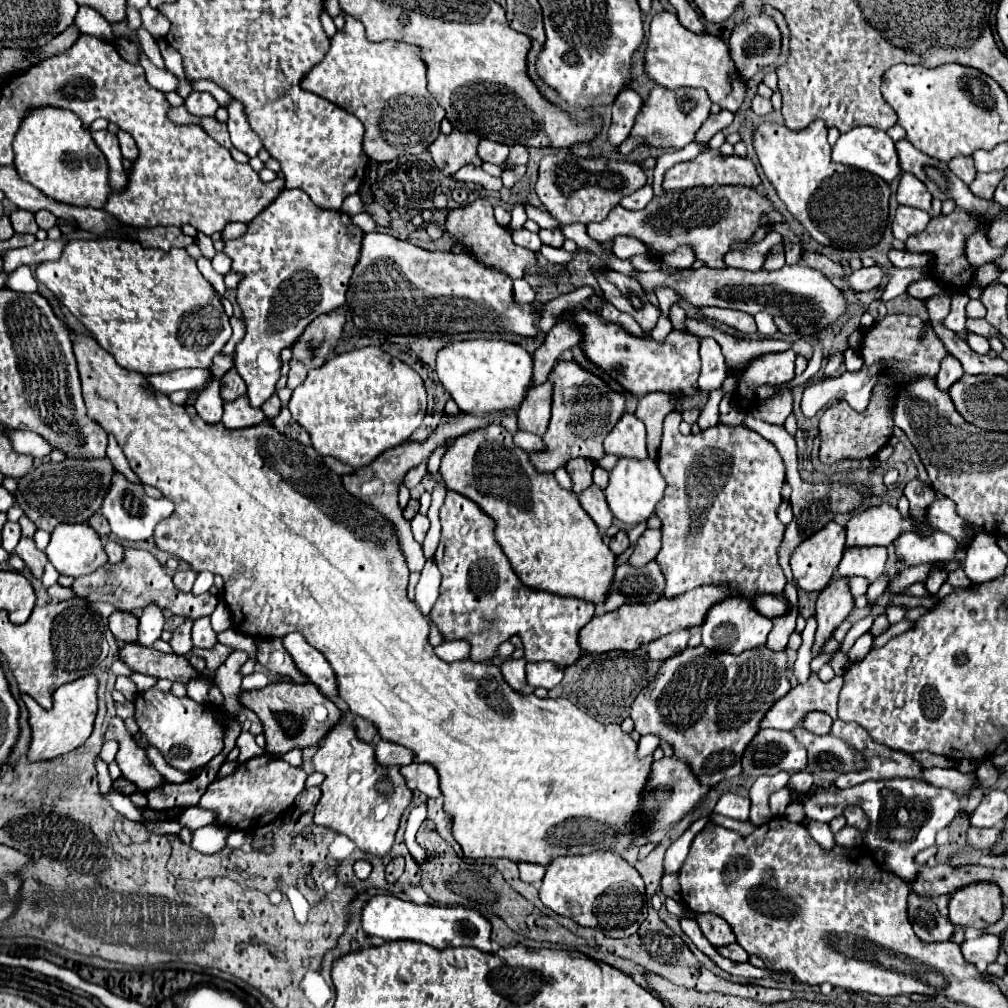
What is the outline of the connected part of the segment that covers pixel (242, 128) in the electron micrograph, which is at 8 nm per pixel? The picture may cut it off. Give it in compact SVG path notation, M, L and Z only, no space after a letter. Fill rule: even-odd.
M234 101L228 105L228 131L230 131L230 137L232 137L232 143L236 149L240 149L242 153L246 153L248 157L256 157L258 151L262 149L262 143L260 143L260 137L256 137L256 133L252 131L248 119L246 119L246 113L242 109L244 105Z

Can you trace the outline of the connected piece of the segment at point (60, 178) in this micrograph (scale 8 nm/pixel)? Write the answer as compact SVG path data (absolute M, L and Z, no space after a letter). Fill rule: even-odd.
M50 105L30 109L14 135L12 147L18 175L26 183L40 189L46 197L76 207L104 207L110 193L108 163L96 147L90 131L72 111Z

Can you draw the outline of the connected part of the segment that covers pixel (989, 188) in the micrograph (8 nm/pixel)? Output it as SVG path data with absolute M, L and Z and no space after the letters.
M990 171L990 173L978 173L976 179L970 183L970 191L982 199L992 199L996 185L1002 181L1006 173L1004 171Z

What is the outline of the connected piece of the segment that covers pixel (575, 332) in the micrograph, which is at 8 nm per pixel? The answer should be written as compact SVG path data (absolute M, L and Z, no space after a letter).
M564 315L552 329L550 333L546 335L544 343L534 351L532 359L534 359L534 375L532 375L532 383L530 387L534 385L540 385L548 379L548 373L552 371L556 359L570 347L578 345L582 341L582 331L580 331L580 325L576 325L574 317Z

